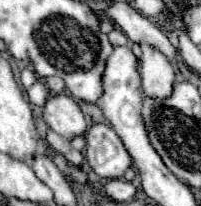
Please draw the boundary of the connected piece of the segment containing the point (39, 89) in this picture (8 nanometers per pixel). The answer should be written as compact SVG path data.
M37 79L37 81L31 85L31 89L27 91L27 95L29 95L29 101L31 101L33 105L39 105L39 107L41 107L41 105L45 105L49 91L47 91L45 83L43 83L41 79Z

